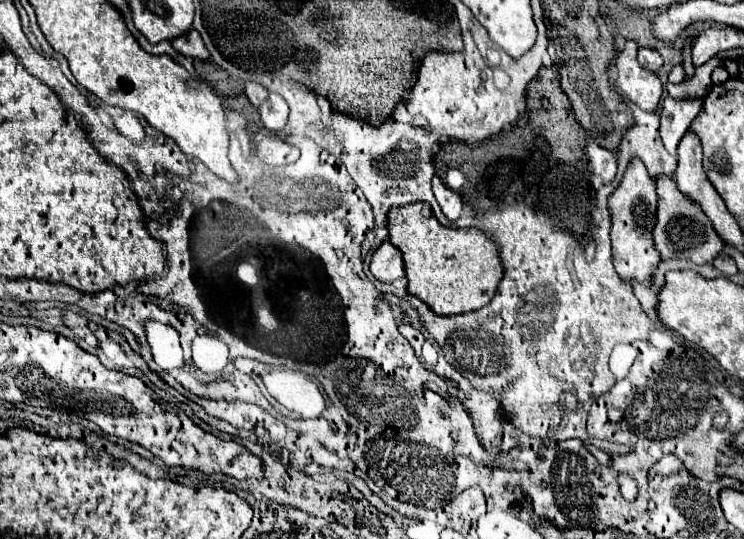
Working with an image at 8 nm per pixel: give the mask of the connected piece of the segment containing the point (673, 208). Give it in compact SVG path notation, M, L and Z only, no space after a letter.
M658 176L656 192L658 192L658 212L656 212L656 226L652 232L652 240L662 260L684 258L692 260L694 264L706 264L716 254L722 252L722 240L718 238L710 218L702 214L702 208L696 202L690 202L690 198L686 198L686 194L678 190L674 178Z

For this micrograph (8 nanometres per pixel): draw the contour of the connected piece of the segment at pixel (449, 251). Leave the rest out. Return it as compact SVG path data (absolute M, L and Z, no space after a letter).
M418 202L418 204L408 204L408 206L394 206L388 212L388 240L402 252L404 258L404 270L408 276L408 292L424 300L436 314L448 316L448 314L462 314L462 312L472 312L478 308L484 308L498 292L498 284L504 276L504 266L498 254L496 242L482 230L478 228L468 228L468 230L456 230L442 226L428 202Z

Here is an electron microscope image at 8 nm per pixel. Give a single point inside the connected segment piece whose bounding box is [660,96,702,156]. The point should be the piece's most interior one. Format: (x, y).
(676, 116)

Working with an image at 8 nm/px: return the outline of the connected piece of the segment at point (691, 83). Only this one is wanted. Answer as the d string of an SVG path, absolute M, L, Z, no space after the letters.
M712 58L710 62L698 66L698 68L694 70L694 76L688 78L686 82L682 82L682 84L668 84L668 86L666 86L668 94L674 96L674 98L680 98L680 100L682 100L682 98L692 98L692 96L704 98L706 92L708 92L710 86L712 86L712 78L710 78L710 76L712 76L712 70L714 70L716 66L726 64L726 60L728 60L728 58Z

